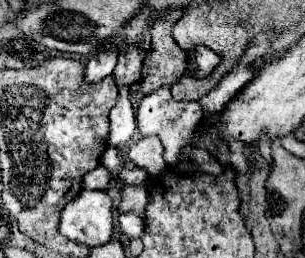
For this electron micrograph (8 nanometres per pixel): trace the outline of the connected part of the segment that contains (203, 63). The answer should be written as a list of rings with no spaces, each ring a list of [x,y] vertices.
[[[199,48],[197,50],[197,60],[195,60],[195,70],[193,76],[195,78],[205,78],[207,74],[211,74],[211,70],[219,64],[219,56],[207,48]]]

